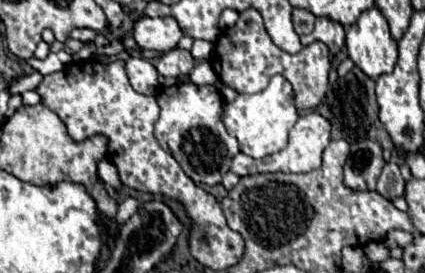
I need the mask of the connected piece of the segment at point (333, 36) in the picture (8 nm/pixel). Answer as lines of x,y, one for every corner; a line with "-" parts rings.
316,18
314,30
309,35
300,36
300,41
303,46
314,41
324,42
330,48
330,60
334,60
344,46
344,28
328,18

